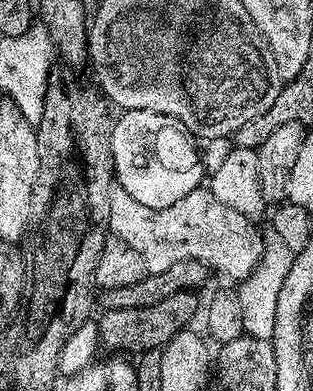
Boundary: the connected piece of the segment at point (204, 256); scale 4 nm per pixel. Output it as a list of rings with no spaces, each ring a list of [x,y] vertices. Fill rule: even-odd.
[[[114,186],[111,193],[112,238],[127,241],[131,249],[136,249],[150,275],[163,273],[175,261],[190,259],[234,281],[247,278],[259,265],[259,257],[263,257],[263,231],[253,223],[256,222],[250,216],[227,209],[208,189],[187,193],[187,197],[175,201],[175,205],[167,205],[167,209],[147,209],[147,205],[139,205],[131,193],[119,186]]]

